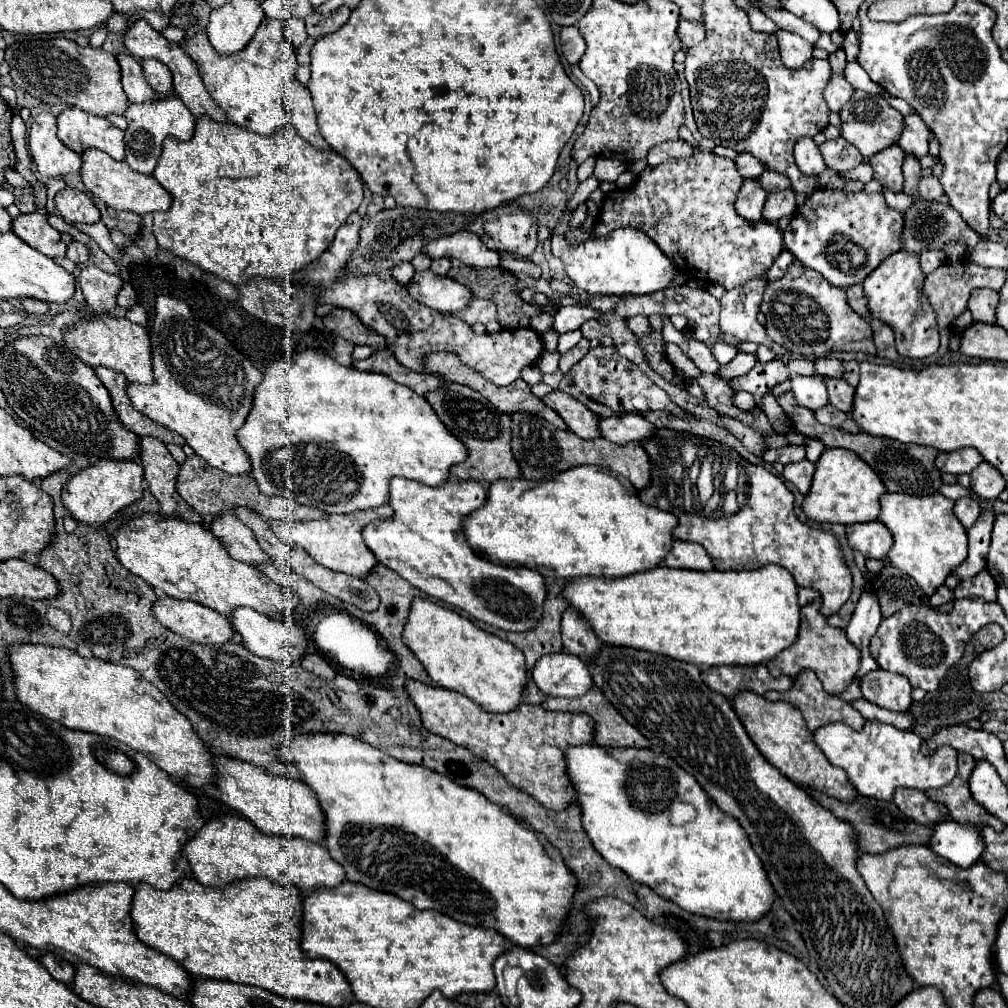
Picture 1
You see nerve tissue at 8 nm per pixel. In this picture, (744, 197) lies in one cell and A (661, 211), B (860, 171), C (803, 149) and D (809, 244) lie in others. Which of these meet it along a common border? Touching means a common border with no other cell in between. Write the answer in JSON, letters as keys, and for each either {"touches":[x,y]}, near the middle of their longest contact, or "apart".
{"A":{"touches":[738,213]},"B":"apart","C":"apart","D":"apart"}

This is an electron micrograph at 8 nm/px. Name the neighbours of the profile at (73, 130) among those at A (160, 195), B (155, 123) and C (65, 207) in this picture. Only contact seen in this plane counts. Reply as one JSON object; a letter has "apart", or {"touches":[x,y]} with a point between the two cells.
{"A":{"touches":[102,152]},"B":{"touches":[124,145]},"C":"apart"}

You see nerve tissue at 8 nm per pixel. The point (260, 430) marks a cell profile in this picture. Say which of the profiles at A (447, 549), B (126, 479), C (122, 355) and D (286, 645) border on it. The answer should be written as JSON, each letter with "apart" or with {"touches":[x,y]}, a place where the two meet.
{"A":{"touches":[415,481]},"B":"apart","C":"apart","D":"apart"}

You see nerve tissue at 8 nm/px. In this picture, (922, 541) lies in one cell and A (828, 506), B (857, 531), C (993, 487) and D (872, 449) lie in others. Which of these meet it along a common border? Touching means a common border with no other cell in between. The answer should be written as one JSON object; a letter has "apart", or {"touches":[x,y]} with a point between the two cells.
{"A":{"touches":[880,505]},"B":{"touches":[891,534]},"C":"apart","D":{"touches":[913,494]}}

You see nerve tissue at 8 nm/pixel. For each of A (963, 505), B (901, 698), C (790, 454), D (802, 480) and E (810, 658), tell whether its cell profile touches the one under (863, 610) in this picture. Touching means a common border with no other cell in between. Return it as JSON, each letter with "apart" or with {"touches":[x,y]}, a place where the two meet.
{"A":"apart","B":{"touches":[867,673]},"C":"apart","D":"apart","E":{"touches":[857,649]}}

